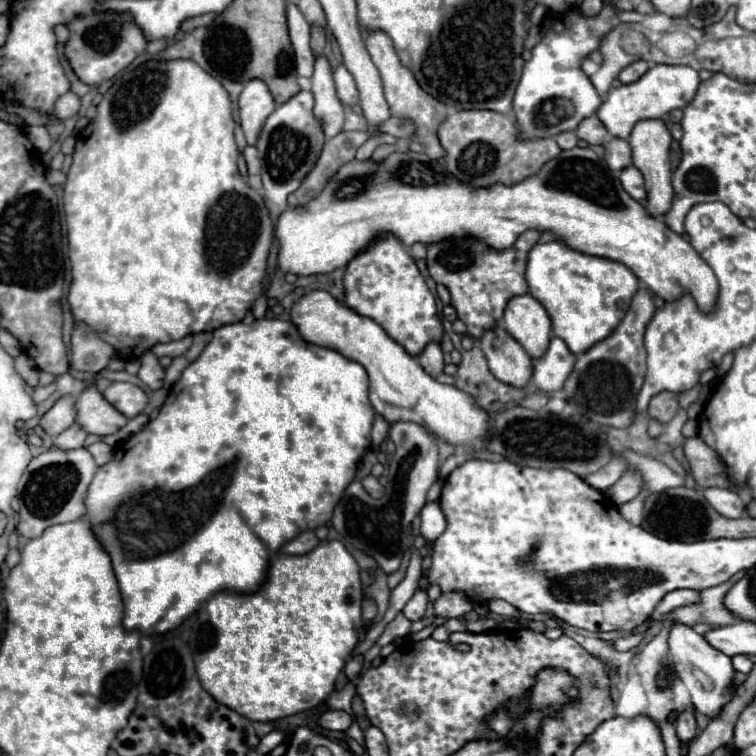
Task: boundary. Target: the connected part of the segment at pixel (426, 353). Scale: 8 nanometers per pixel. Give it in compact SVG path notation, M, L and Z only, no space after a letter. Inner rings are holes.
M431 341L425 349L423 349L423 353L417 357L417 361L419 361L419 365L429 373L429 375L433 375L433 377L437 377L439 373L443 373L443 351L441 351L441 345L439 343L435 343L435 341Z

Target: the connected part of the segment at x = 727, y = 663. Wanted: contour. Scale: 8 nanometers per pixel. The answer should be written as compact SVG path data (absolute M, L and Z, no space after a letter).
M673 623L671 631L669 631L669 661L671 667L677 675L677 679L683 681L683 685L689 689L693 705L699 713L707 715L707 717L717 717L717 713L723 709L725 703L731 701L733 697L733 665L731 665L731 657L723 655L721 651L717 651L715 647L711 647L707 643L707 639L703 635L699 635L693 627L687 627L683 623Z

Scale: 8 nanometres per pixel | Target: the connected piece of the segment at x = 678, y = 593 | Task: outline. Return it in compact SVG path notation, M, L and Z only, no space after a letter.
M675 589L675 591L667 593L661 599L661 603L655 607L655 613L651 617L653 617L653 621L659 621L669 611L673 611L677 607L687 607L691 603L699 603L699 593L697 591L693 591L693 589Z

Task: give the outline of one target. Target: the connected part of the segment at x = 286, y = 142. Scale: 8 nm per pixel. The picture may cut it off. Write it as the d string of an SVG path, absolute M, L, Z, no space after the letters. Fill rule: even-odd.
M299 91L295 97L279 105L267 117L265 127L259 135L257 149L261 157L261 179L263 179L263 189L265 189L265 205L273 221L287 209L287 195L293 193L301 185L307 173L315 167L317 157L323 149L325 135L315 115L311 115L313 103L315 99L311 91Z

